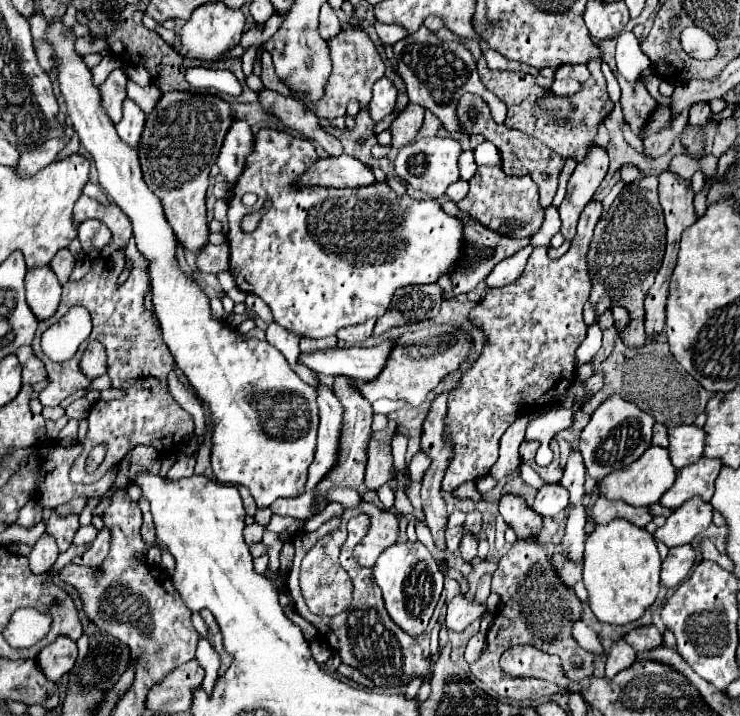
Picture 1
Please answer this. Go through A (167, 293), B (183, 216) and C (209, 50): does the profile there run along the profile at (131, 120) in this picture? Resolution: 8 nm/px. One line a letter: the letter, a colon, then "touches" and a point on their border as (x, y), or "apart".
A: touches (123, 140)
B: touches (141, 131)
C: apart

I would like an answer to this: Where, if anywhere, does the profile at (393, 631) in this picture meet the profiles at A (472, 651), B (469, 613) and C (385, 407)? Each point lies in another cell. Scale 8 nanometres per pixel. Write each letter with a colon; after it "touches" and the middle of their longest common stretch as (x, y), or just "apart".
A: apart
B: apart
C: apart

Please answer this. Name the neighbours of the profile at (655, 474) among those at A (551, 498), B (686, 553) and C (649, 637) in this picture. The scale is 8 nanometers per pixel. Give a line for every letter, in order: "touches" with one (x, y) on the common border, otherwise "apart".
A: apart
B: apart
C: apart

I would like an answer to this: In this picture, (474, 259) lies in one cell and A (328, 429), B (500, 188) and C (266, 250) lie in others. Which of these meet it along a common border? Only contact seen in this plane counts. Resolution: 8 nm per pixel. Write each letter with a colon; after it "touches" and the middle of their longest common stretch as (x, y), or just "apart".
A: apart
B: touches (500, 232)
C: touches (464, 234)

